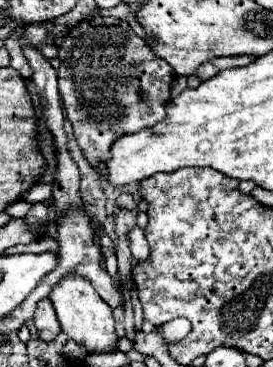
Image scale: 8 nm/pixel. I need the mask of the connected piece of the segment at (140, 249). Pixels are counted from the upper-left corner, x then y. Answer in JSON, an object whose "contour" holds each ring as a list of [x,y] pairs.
{"contour":[[[135,226],[127,236],[129,236],[129,248],[131,248],[133,258],[137,262],[147,260],[147,256],[149,256],[149,244],[147,244],[147,238],[145,238],[143,230],[139,226]]]}

